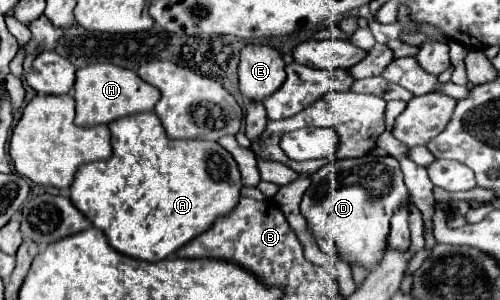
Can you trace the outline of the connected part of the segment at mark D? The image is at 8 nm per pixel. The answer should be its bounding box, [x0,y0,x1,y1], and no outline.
[301,153,409,271]

